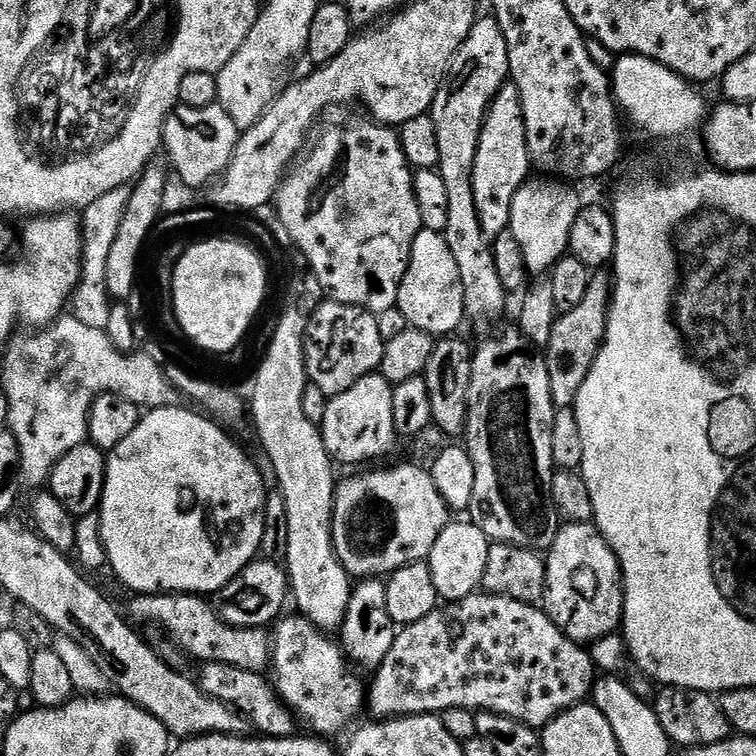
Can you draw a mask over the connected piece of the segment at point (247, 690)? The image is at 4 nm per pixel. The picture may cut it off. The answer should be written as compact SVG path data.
M222 662L201 663L198 683L210 698L218 698L218 702L226 702L234 706L247 718L249 725L261 736L286 738L298 732L298 720L292 711L284 705L282 697L267 675L242 670L242 666L226 666Z

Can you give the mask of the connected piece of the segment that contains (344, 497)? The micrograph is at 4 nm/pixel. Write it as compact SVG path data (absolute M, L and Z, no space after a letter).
M400 464L397 468L384 468L381 472L364 472L368 470L360 470L357 476L352 476L349 480L341 479L336 486L336 497L334 498L334 510L332 511L332 541L334 542L334 550L336 551L337 558L342 562L342 566L348 572L349 576L353 578L384 578L389 574L398 571L402 566L407 564L419 564L421 562L427 561L430 550L434 546L434 542L438 542L438 534L442 534L442 530L450 522L450 509L448 503L442 498L442 494L438 494L438 486L434 486L434 478L432 477L431 471L427 467L419 468L416 464Z

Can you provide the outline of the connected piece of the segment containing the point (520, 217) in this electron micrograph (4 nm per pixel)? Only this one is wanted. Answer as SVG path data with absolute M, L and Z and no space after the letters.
M529 178L514 194L514 202L510 210L510 231L518 238L518 246L522 250L522 258L526 262L529 273L547 273L558 262L560 256L568 252L570 226L574 226L574 218L578 218L582 207L582 199L575 192L573 185L561 182L556 178Z

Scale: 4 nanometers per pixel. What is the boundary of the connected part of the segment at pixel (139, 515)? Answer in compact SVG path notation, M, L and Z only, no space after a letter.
M169 406L154 408L141 415L138 426L118 446L107 453L106 482L104 493L100 499L98 515L102 542L108 555L107 567L129 588L132 594L159 594L161 592L190 592L193 594L219 593L226 582L236 577L246 565L257 559L262 542L262 526L264 525L264 476L256 469L256 464L231 440L229 433L221 425L207 415L193 410L191 407Z

